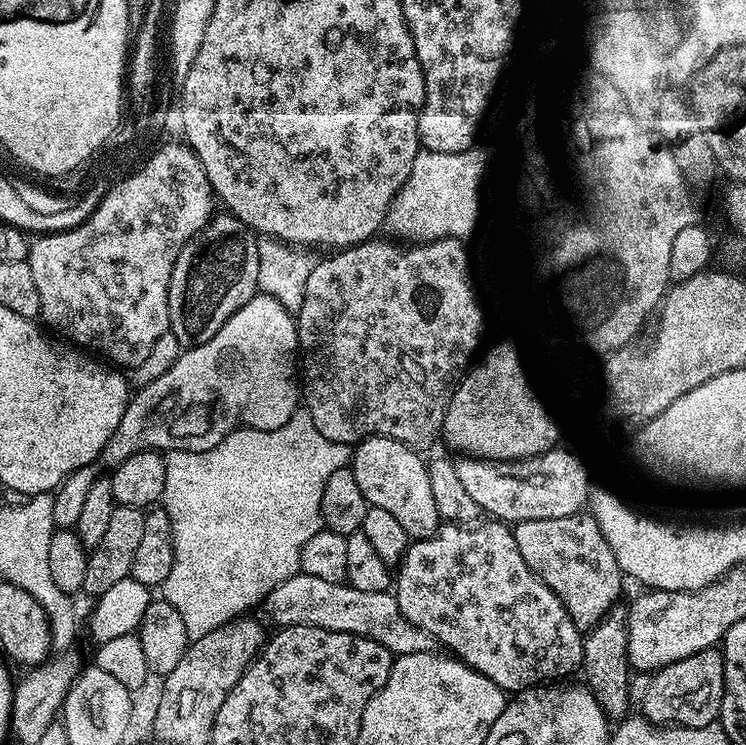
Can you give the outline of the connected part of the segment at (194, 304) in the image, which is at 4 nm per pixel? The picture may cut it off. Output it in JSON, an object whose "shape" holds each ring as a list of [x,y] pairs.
{"shape":[[[231,214],[213,215],[196,236],[182,246],[170,274],[170,331],[181,349],[210,342],[234,313],[258,292],[257,245],[249,229]]]}

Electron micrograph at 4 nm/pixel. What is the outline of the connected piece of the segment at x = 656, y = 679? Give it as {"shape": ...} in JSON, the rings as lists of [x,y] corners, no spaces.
{"shape":[[[723,655],[691,656],[681,663],[660,669],[649,680],[652,681],[644,692],[642,709],[642,715],[649,723],[677,728],[711,728],[719,721],[724,693]]]}

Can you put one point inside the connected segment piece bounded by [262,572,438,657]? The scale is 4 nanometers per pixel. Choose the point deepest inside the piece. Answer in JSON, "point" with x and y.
{"point":[302,600]}

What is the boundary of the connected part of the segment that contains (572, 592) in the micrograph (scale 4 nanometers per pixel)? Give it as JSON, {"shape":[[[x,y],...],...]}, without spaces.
{"shape":[[[591,515],[522,522],[512,528],[512,537],[526,566],[564,604],[576,629],[595,629],[615,609],[622,573]]]}

